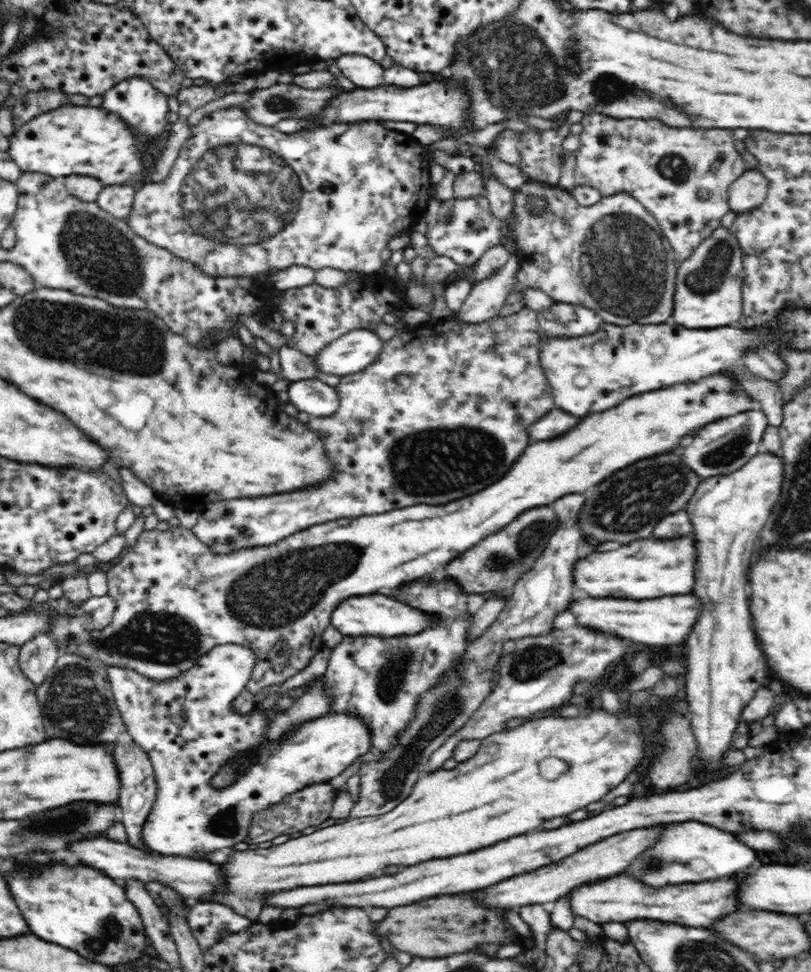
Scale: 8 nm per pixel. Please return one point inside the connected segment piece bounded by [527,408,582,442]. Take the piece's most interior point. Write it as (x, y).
(556, 422)

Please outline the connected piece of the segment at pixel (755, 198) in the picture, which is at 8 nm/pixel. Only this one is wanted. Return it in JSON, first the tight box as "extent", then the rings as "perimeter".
{"extent":[729,170,768,214],"perimeter":[[[746,170],[730,186],[729,209],[736,214],[754,210],[767,198],[768,179],[760,170]]]}

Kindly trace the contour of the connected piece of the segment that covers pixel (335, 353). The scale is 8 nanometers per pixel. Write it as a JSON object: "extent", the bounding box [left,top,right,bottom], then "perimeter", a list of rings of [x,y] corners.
{"extent":[314,329,384,377],"perimeter":[[[352,329],[314,356],[316,370],[339,377],[359,373],[378,358],[384,344],[376,331]]]}

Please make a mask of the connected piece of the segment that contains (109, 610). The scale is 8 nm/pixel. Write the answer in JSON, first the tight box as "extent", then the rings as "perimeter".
{"extent":[74,593,116,630],"perimeter":[[[106,593],[102,596],[91,596],[85,600],[75,611],[74,617],[78,617],[84,629],[102,630],[112,622],[116,608],[116,599]]]}

